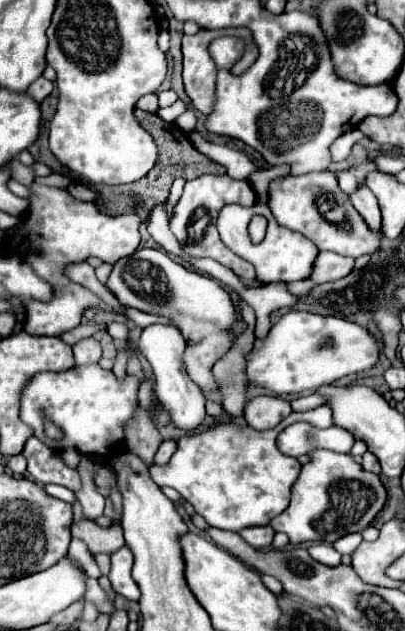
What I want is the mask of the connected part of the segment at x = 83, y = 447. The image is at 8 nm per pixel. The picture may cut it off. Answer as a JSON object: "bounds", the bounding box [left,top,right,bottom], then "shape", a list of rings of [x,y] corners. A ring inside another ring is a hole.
{"bounds":[19,363,141,461],"shape":[[[97,363],[73,367],[63,373],[37,373],[23,385],[19,415],[21,421],[33,429],[33,435],[49,449],[63,451],[71,447],[81,455],[95,455],[111,461],[119,453],[119,447],[125,445],[125,425],[135,417],[139,405],[137,403],[139,383],[141,381],[133,375],[117,379],[113,371],[107,371]],[[45,415],[65,433],[61,441],[45,437],[43,433]]]}

